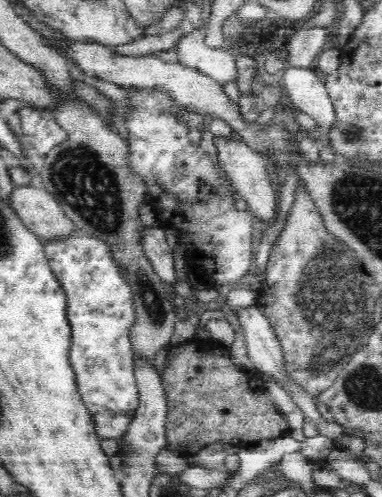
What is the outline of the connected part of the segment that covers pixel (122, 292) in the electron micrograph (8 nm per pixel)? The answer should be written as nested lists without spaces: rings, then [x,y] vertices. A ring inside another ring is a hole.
[[[76,232],[70,238],[44,241],[44,255],[56,275],[56,280],[67,295],[68,323],[72,327],[70,363],[73,367],[77,388],[83,404],[88,408],[95,423],[96,435],[102,439],[120,439],[132,421],[139,406],[139,387],[136,383],[131,350],[130,329],[136,319],[136,308],[132,303],[132,292],[128,280],[112,259],[108,245],[92,235]]]

